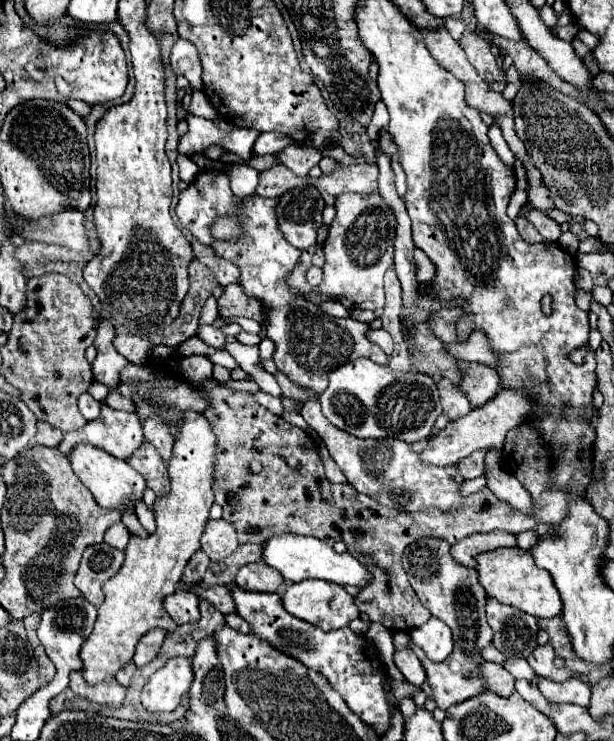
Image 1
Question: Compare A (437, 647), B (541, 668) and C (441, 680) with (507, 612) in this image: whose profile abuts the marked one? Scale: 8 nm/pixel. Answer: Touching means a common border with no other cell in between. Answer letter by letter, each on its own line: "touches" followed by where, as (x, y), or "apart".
A: apart
B: touches (531, 651)
C: touches (487, 621)

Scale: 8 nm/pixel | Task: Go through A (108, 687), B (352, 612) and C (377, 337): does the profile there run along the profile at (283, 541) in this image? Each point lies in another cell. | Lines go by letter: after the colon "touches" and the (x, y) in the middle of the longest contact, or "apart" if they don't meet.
A: apart
B: touches (317, 578)
C: apart

